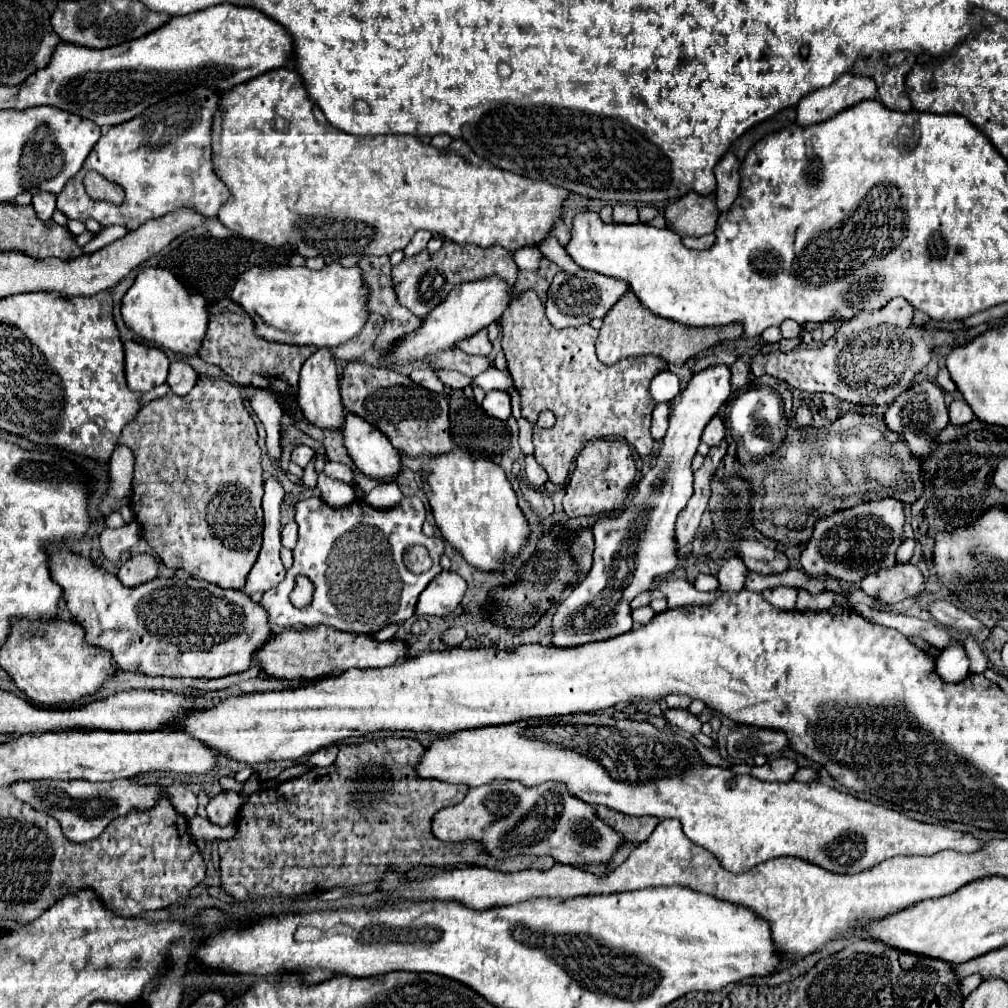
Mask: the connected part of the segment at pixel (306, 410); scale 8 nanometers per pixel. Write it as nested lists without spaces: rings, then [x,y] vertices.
[[[320,348],[312,354],[300,372],[300,392],[298,392],[298,406],[308,422],[318,426],[320,430],[342,430],[344,428],[344,406],[338,392],[338,370],[334,366],[334,358],[328,348]]]

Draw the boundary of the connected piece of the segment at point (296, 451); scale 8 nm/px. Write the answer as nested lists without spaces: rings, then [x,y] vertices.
[[[296,444],[296,446],[292,448],[290,460],[292,460],[294,464],[298,464],[298,466],[304,468],[312,458],[314,458],[314,452],[312,452],[312,448],[308,448],[306,444]]]

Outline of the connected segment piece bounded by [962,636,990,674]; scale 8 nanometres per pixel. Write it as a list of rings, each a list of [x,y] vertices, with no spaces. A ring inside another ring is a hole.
[[[968,636],[968,638],[962,640],[962,646],[966,646],[966,652],[968,652],[968,658],[970,658],[970,672],[972,674],[984,674],[990,668],[990,664],[988,664],[988,658],[982,652],[980,644],[974,638]]]

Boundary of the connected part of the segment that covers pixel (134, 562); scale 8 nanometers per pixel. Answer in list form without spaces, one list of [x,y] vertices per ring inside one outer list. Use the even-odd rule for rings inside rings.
[[[134,554],[120,566],[118,578],[126,586],[138,586],[142,582],[154,580],[156,572],[158,572],[158,562],[150,554]]]

